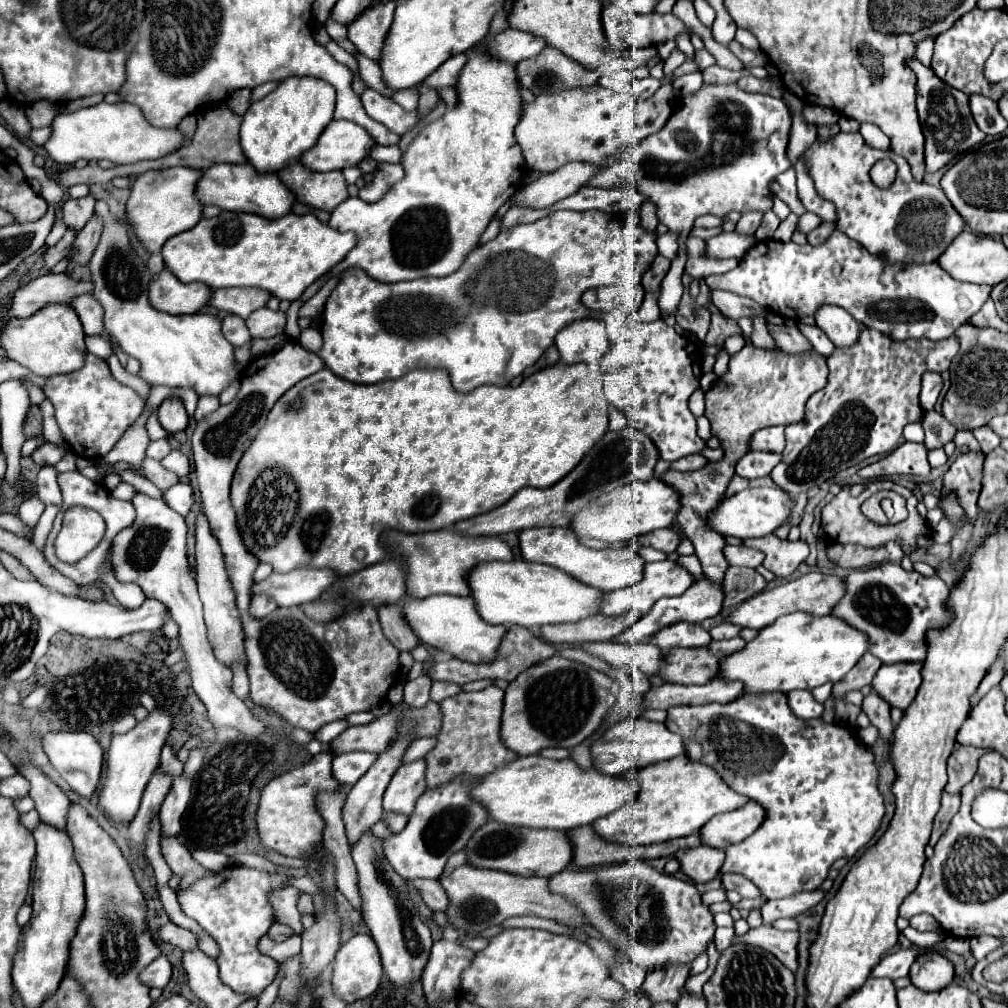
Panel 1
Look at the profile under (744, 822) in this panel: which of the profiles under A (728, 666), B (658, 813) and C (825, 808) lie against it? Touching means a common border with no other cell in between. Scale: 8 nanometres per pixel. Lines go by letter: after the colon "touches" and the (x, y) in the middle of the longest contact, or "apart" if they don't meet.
A: apart
B: touches (722, 813)
C: touches (757, 828)

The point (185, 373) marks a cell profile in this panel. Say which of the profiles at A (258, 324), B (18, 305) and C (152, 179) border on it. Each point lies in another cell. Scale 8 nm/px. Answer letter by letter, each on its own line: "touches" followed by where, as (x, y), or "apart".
A: apart
B: touches (93, 287)
C: touches (131, 225)

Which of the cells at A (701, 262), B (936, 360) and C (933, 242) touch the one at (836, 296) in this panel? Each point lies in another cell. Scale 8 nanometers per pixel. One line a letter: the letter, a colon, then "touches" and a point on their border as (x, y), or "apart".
A: touches (723, 272)
B: touches (904, 339)
C: touches (879, 254)

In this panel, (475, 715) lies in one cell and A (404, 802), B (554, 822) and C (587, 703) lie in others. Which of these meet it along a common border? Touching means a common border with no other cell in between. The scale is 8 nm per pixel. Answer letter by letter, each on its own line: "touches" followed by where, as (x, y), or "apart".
A: touches (425, 773)
B: touches (501, 766)
C: touches (500, 728)

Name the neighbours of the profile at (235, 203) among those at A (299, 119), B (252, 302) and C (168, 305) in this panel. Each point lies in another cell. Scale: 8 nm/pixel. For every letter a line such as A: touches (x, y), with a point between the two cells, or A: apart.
A: touches (259, 172)
B: apart
C: apart

